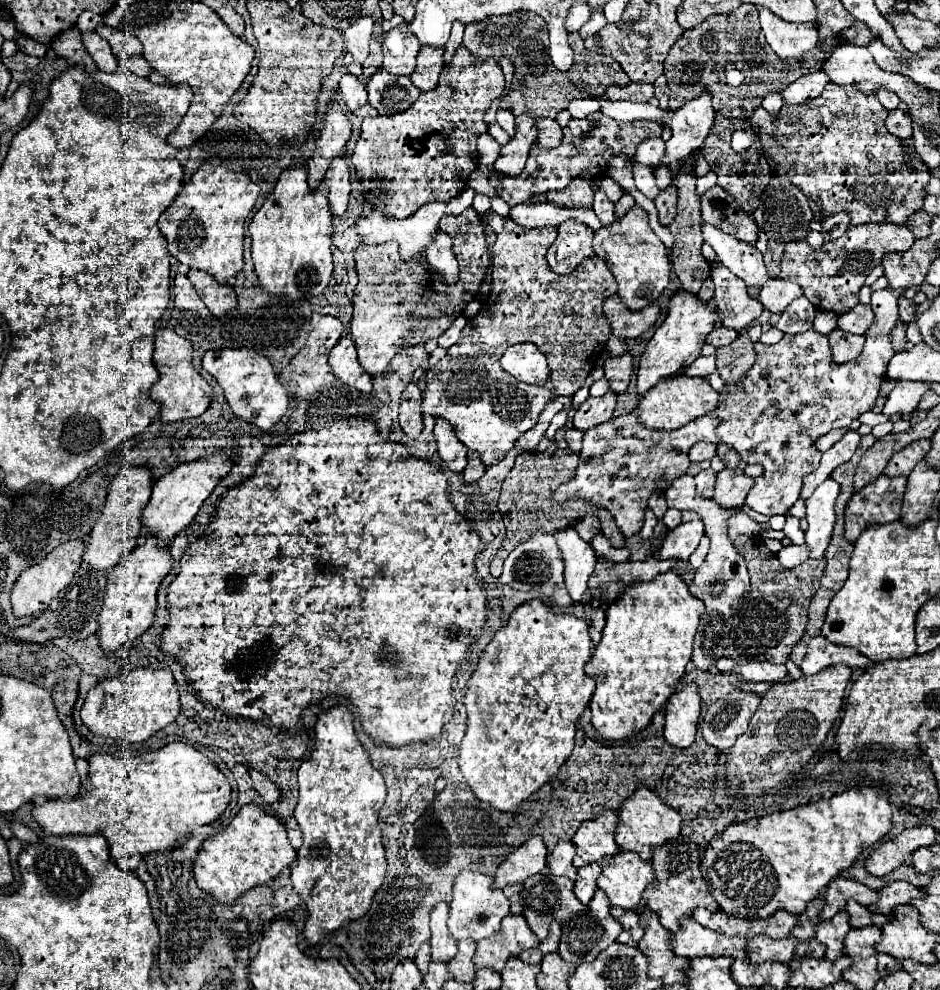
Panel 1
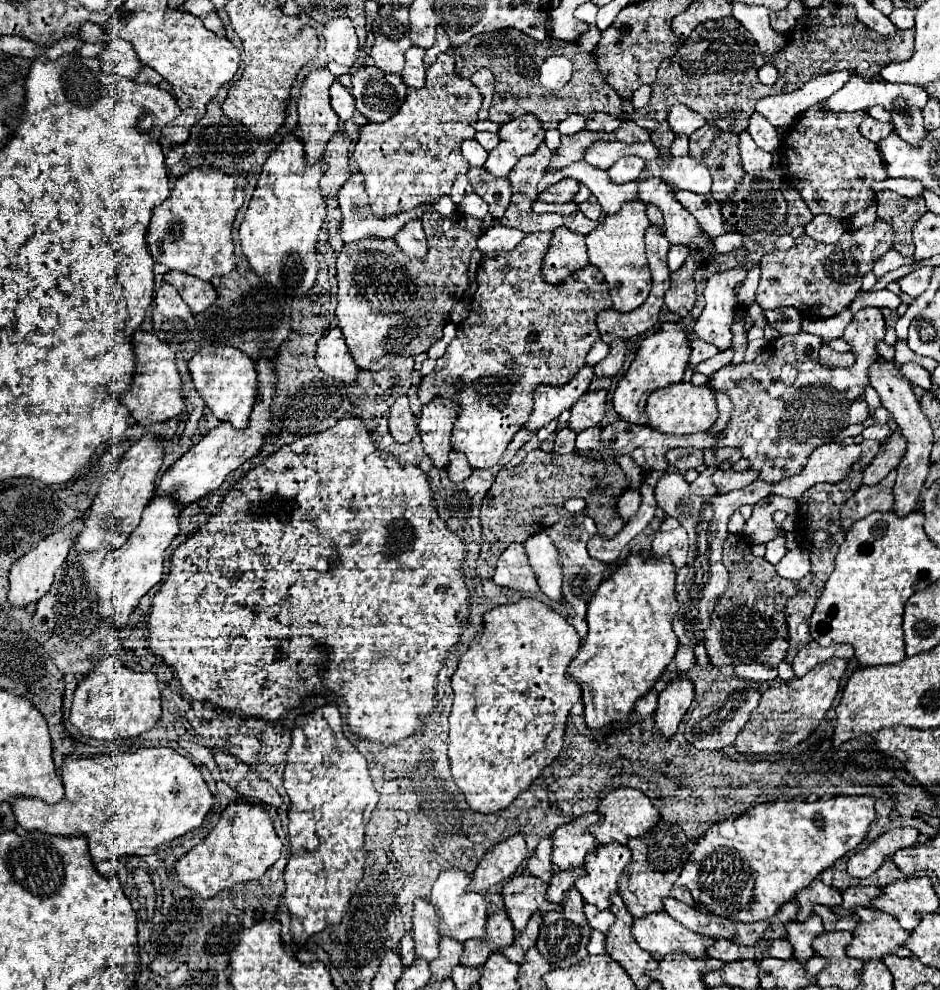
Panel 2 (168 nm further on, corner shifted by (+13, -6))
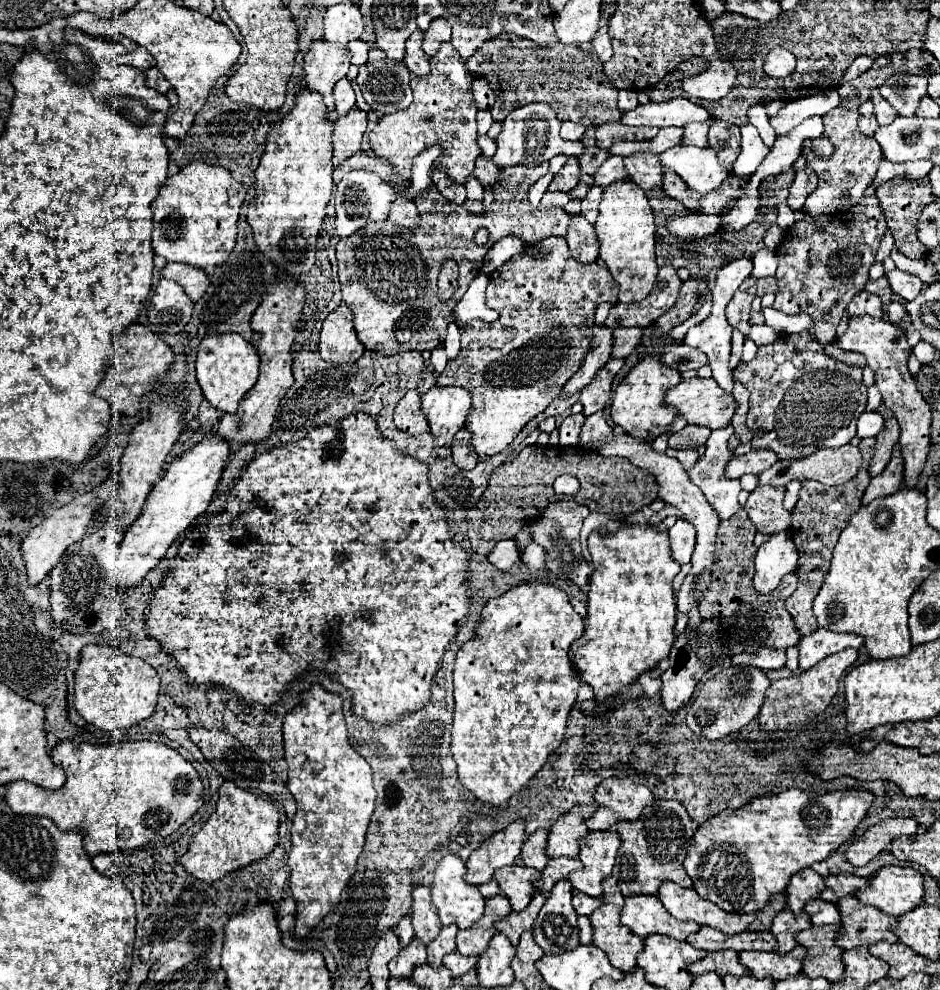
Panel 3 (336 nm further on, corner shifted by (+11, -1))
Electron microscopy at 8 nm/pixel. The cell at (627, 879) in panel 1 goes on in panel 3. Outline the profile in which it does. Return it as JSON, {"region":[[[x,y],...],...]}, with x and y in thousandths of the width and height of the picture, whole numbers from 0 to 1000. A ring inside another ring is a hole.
{"region":[[[627,839],[624,845],[620,845],[616,849],[616,868],[620,870],[620,878],[603,884],[603,888],[610,892],[610,896],[614,900],[620,900],[622,904],[639,906],[641,904],[639,890],[641,890],[641,886],[646,886],[650,882],[659,854],[661,854],[661,845],[656,839]]]}

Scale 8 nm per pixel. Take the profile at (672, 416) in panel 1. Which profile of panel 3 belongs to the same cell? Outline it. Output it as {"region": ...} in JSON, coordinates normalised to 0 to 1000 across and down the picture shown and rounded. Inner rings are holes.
{"region":[[[729,383],[707,399],[707,407],[716,409],[735,429],[769,433],[778,427],[784,407],[778,397],[769,395],[761,383]]]}

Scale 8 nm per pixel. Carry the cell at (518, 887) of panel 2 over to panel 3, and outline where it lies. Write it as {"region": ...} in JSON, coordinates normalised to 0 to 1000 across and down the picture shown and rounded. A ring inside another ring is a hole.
{"region":[[[535,876],[527,880],[527,888],[533,900],[544,910],[546,920],[556,920],[561,916],[561,912],[565,910],[565,904],[569,902],[565,888],[569,888],[571,884],[573,880],[565,876]]]}

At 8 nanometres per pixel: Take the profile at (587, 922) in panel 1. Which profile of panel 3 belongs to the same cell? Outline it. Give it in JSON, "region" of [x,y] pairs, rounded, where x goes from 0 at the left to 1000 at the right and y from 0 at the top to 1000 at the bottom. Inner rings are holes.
{"region":[[[593,890],[567,932],[571,955],[580,963],[599,963],[616,955],[614,922],[607,914],[607,890]]]}

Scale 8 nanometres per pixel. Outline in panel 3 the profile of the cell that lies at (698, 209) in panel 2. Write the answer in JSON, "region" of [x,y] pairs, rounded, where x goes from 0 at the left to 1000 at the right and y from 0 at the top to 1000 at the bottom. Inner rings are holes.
{"region":[[[705,171],[705,191],[707,191],[707,195],[710,195],[712,199],[722,201],[724,205],[729,205],[729,209],[731,209],[733,213],[739,213],[739,211],[741,211],[744,201],[746,201],[744,195],[737,193],[737,191],[733,191],[733,189],[724,183],[724,179],[720,179],[718,173]]]}

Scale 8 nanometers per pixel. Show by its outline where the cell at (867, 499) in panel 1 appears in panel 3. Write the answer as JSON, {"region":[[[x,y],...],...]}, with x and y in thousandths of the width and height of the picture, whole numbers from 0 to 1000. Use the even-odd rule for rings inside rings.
{"region":[[[952,449],[950,462],[946,470],[941,472],[941,476],[927,484],[927,490],[922,492],[918,500],[918,510],[927,508],[931,502],[939,502],[939,500],[948,500],[956,496],[959,488],[961,488],[961,462],[959,462],[959,452]]]}

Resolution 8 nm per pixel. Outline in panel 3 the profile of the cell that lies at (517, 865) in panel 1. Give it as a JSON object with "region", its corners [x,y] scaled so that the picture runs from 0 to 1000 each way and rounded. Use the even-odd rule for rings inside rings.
{"region":[[[556,827],[546,829],[539,837],[531,841],[524,841],[522,847],[514,849],[514,854],[510,854],[510,858],[499,864],[495,890],[501,894],[514,894],[524,886],[527,878],[546,874],[552,866],[559,845],[561,843]]]}

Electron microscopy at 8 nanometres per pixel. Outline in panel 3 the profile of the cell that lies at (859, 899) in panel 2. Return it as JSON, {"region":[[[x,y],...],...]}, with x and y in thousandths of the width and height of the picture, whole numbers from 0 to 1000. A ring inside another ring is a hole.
{"region":[[[893,882],[893,884],[878,884],[878,898],[876,902],[871,902],[871,908],[882,910],[880,900],[884,900],[888,904],[888,908],[899,906],[899,904],[910,904],[912,898],[922,896],[922,888],[912,886],[912,884],[903,884],[903,882]]]}

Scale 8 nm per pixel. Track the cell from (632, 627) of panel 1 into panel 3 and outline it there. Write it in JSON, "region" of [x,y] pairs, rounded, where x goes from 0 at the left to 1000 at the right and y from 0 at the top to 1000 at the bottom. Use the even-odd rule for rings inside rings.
{"region":[[[661,530],[659,536],[635,534],[627,540],[631,579],[624,599],[624,625],[622,639],[607,654],[607,668],[618,688],[627,690],[633,698],[633,708],[639,710],[646,704],[659,700],[671,692],[682,680],[695,676],[699,668],[712,664],[712,656],[718,647],[718,603],[714,589],[722,579],[722,569],[716,567],[712,555],[710,536],[701,536],[695,530]]]}

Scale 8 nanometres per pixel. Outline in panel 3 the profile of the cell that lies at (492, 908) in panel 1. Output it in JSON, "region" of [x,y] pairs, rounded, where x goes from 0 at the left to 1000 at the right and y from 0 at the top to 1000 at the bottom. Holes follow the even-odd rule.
{"region":[[[476,862],[463,876],[463,888],[459,894],[459,912],[465,916],[471,934],[486,932],[488,938],[499,938],[514,924],[516,908],[507,896],[497,894],[493,890],[493,884],[495,884],[495,872],[484,862]]]}

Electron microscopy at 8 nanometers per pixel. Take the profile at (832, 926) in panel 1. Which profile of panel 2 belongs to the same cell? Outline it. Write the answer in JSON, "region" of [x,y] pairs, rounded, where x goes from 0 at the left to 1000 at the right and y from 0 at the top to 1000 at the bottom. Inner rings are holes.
{"region":[[[839,931],[837,933],[837,949],[841,952],[844,960],[846,960],[846,968],[850,972],[856,972],[861,970],[867,962],[863,960],[865,956],[865,947],[869,947],[869,943],[861,941],[859,933],[856,931]]]}

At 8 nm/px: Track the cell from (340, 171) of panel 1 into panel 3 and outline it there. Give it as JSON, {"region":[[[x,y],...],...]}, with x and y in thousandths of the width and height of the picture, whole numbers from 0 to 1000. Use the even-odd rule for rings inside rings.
{"region":[[[380,108],[373,110],[373,114],[361,118],[354,124],[354,169],[361,169],[363,163],[376,159],[384,151],[384,140],[390,130],[390,114],[382,112]]]}

